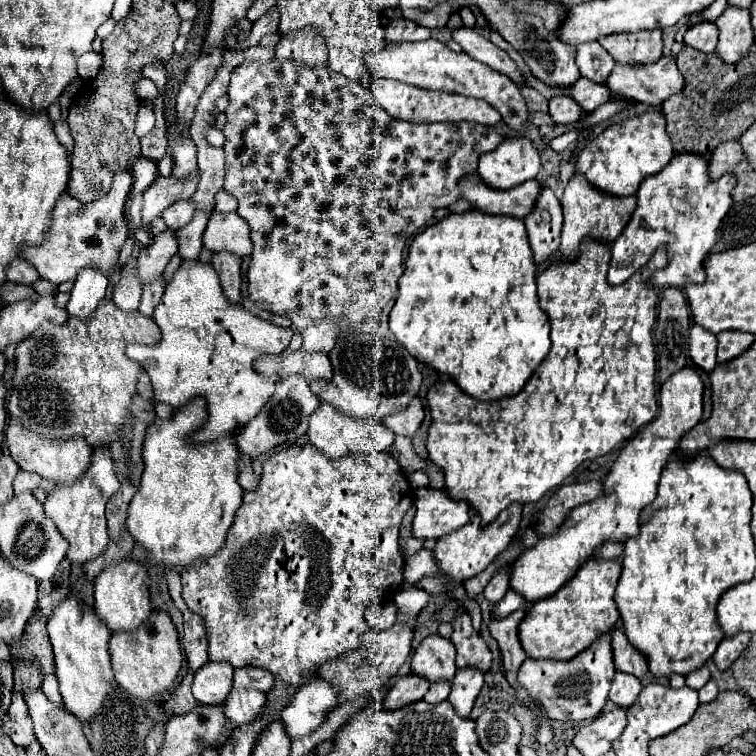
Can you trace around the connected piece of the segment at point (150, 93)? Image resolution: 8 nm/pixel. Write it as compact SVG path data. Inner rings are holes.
M139 78L135 82L135 92L137 92L137 96L141 100L151 100L157 95L157 86L151 80L147 80L147 78Z

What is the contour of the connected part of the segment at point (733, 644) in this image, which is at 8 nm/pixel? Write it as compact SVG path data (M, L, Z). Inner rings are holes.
M739 632L731 638L721 640L721 644L717 646L717 650L713 654L713 662L717 664L717 668L727 670L737 660L737 656L745 650L749 640L751 640L751 634L747 634L747 632Z

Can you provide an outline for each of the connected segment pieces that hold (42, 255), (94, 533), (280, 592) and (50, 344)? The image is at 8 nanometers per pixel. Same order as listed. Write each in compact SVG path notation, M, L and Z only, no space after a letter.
M119 170L113 178L107 196L99 200L83 204L79 200L73 200L73 196L69 196L67 192L61 194L51 212L51 224L49 230L45 232L43 242L37 246L23 246L19 256L29 264L33 264L41 278L53 284L75 280L77 272L89 264L99 266L103 272L115 270L115 258L129 236L125 214L123 214L125 208L123 202L127 202L127 196L131 194L131 184L133 178L129 170Z
M95 448L91 454L91 464L83 476L79 476L73 484L59 484L55 486L45 498L45 514L57 524L61 536L71 544L67 550L67 558L71 562L83 564L95 556L99 556L109 538L107 538L107 524L105 524L105 504L117 492L119 480L115 476L113 460L107 448Z
M307 444L303 448L287 448L277 454L273 454L263 464L261 474L261 486L253 492L245 492L243 504L235 514L233 526L227 532L227 538L223 542L223 548L219 554L195 560L181 572L183 582L183 600L187 608L195 614L201 614L207 626L207 638L209 638L209 660L213 662L229 662L233 668L245 668L245 666L257 666L273 672L275 676L275 688L267 694L271 700L273 696L281 696L285 690L293 692L293 688L301 686L303 674L313 674L321 664L337 658L339 654L347 650L355 650L361 646L369 646L369 640L373 640L375 630L367 624L365 610L375 602L375 598L383 598L387 592L397 592L403 584L403 566L405 560L399 552L399 528L401 520L407 514L407 510L413 504L413 488L409 486L407 478L403 476L397 460L389 452L379 454L349 454L343 458L327 458L323 452L317 452L315 446Z
M101 300L95 308L91 320L69 318L65 324L43 322L33 336L17 344L15 358L17 370L9 390L7 410L17 416L25 428L45 436L45 438L71 438L83 436L91 446L109 446L117 428L125 422L131 396L135 392L135 382L141 366L125 356L125 346L129 342L139 344L157 344L161 340L161 330L153 318L143 316L141 312L123 312L115 306L113 300Z

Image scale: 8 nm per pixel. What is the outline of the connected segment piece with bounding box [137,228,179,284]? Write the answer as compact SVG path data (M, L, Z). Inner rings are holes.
M165 230L157 236L153 236L153 242L149 248L141 250L139 254L139 264L137 264L137 270L139 270L139 278L141 278L141 284L147 284L147 282L153 282L167 266L167 262L171 260L173 254L177 254L177 236L173 230Z

